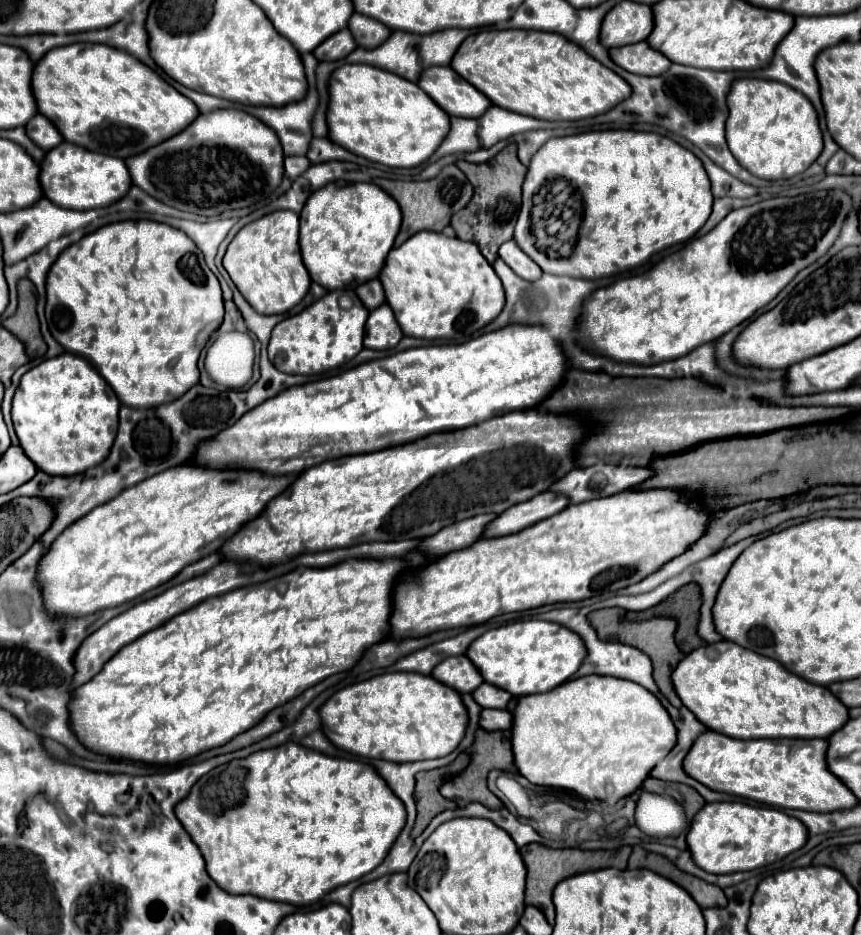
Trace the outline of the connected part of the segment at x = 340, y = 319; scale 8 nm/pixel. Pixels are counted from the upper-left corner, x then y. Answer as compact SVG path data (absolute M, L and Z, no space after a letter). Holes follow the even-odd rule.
M354 290L328 292L326 296L304 308L300 314L288 316L278 326L274 326L268 342L268 358L280 372L286 374L322 374L338 368L364 348L362 338L366 316L368 310L358 300ZM342 296L350 298L350 308L342 308Z

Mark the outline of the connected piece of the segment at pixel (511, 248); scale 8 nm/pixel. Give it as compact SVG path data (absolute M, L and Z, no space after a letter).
M514 240L510 242L504 242L500 246L500 258L518 274L522 276L524 280L528 282L534 282L542 276L542 270L518 248L518 244L514 244Z

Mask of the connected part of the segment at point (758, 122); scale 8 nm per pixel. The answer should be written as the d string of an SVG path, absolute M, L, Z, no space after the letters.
M738 78L728 92L726 140L734 158L764 180L792 178L804 172L822 152L818 114L806 96L788 84L762 78Z

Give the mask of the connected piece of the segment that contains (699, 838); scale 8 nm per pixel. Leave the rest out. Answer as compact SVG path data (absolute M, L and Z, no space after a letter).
M714 802L704 804L704 808L692 818L686 844L698 868L710 874L734 874L756 870L772 860L784 858L802 848L806 838L806 826L784 812L744 802Z

